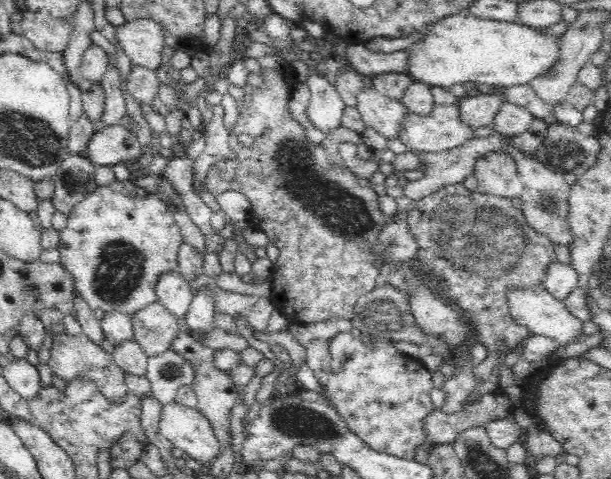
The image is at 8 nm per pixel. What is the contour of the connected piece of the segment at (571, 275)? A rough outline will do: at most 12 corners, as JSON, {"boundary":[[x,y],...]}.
{"boundary":[[555,259],[543,285],[554,299],[564,302],[579,287],[571,264]]}

